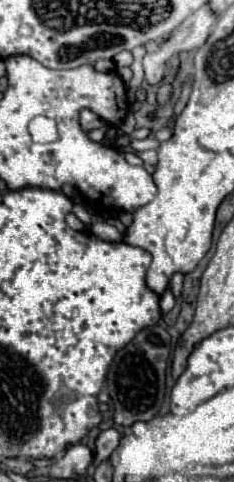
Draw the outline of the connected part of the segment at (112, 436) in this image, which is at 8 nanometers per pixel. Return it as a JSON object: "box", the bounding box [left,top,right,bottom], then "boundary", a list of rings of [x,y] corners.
{"box":[93,428,120,466],"boundary":[[[115,428],[103,430],[97,438],[95,438],[95,454],[93,454],[93,466],[97,466],[99,462],[107,460],[111,456],[111,452],[119,446],[120,435]]]}

